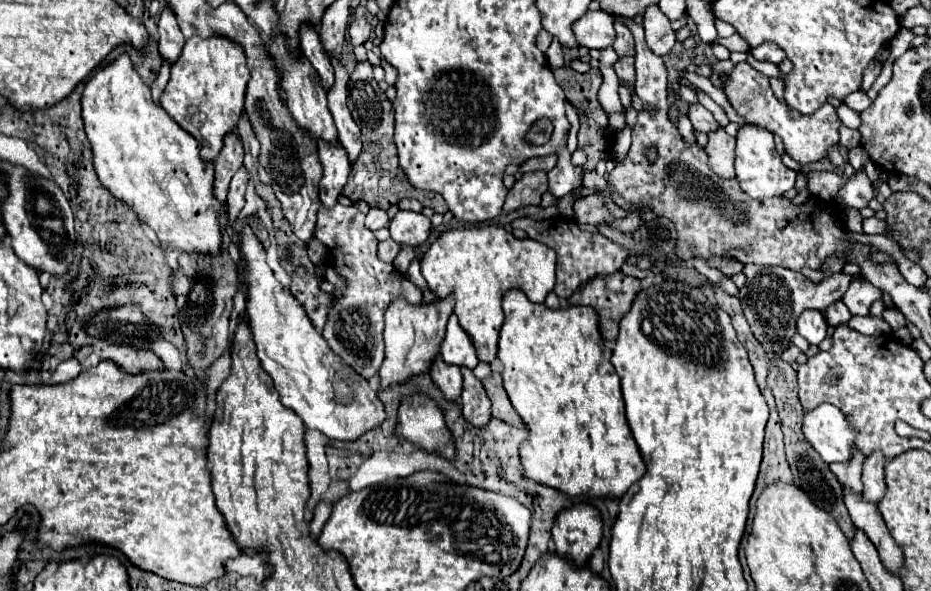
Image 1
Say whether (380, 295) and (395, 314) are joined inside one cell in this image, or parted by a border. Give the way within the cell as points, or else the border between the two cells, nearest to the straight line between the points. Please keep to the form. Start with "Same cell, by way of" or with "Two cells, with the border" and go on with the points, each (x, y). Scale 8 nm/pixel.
Two cells, with the border (379, 373), (385, 353), (383, 332), (386, 309), (397, 296), (403, 296), (410, 303), (415, 304), (423, 301)

